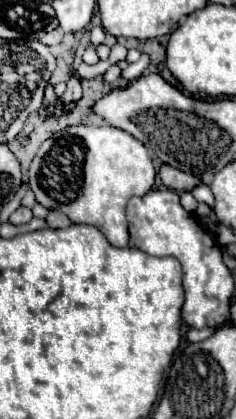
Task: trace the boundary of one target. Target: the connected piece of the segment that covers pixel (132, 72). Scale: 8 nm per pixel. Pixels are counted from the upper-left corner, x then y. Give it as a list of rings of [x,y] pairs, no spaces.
[[[141,54],[141,58],[133,64],[129,64],[125,70],[123,70],[123,78],[125,80],[135,80],[143,74],[143,70],[149,66],[149,56],[147,54]]]

